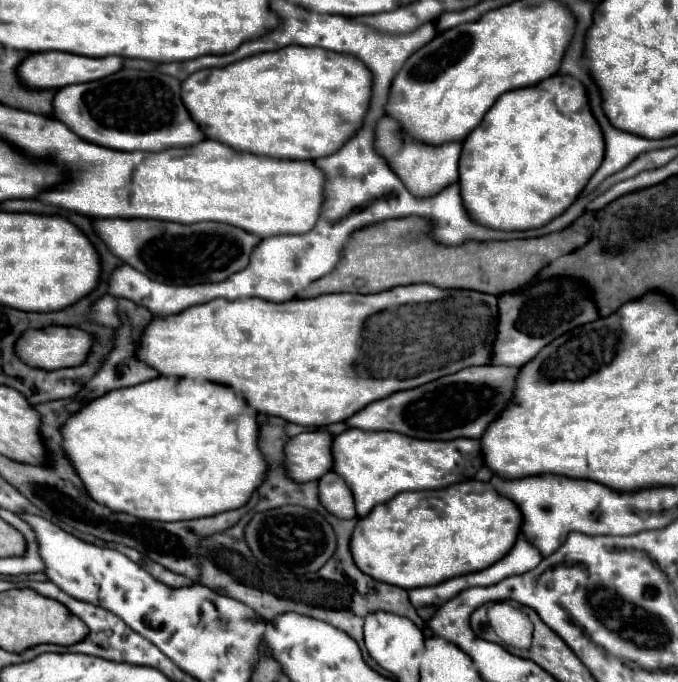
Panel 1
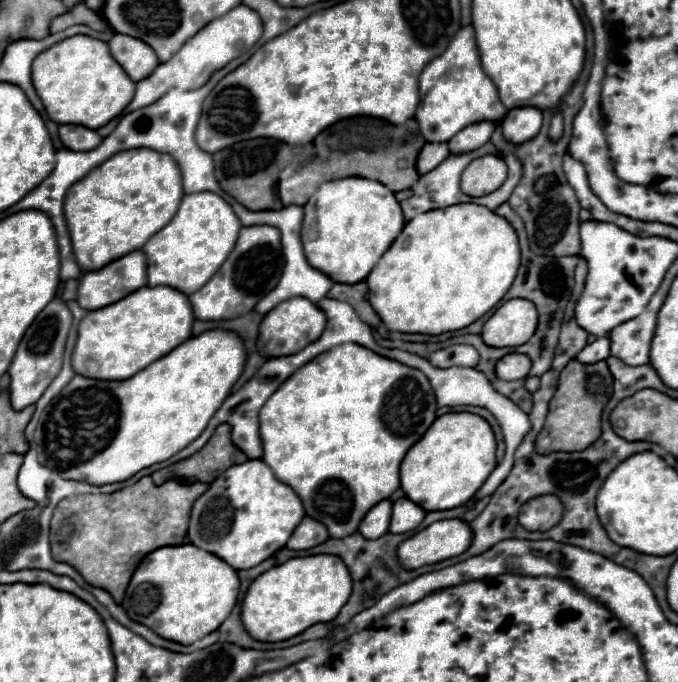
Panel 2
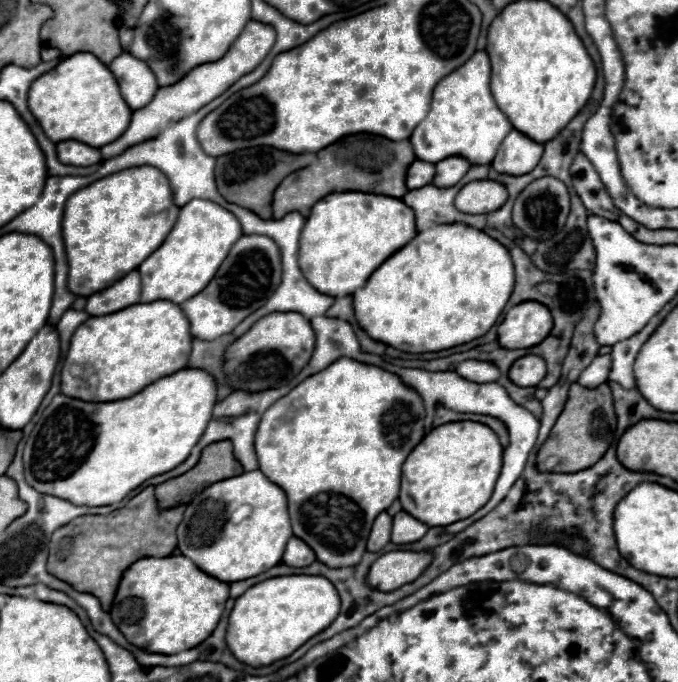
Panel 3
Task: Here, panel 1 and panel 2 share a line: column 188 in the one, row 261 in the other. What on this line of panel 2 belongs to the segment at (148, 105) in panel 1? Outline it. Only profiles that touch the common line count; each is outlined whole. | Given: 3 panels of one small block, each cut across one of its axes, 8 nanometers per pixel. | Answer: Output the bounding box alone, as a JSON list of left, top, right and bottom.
[78,250,146,310]

